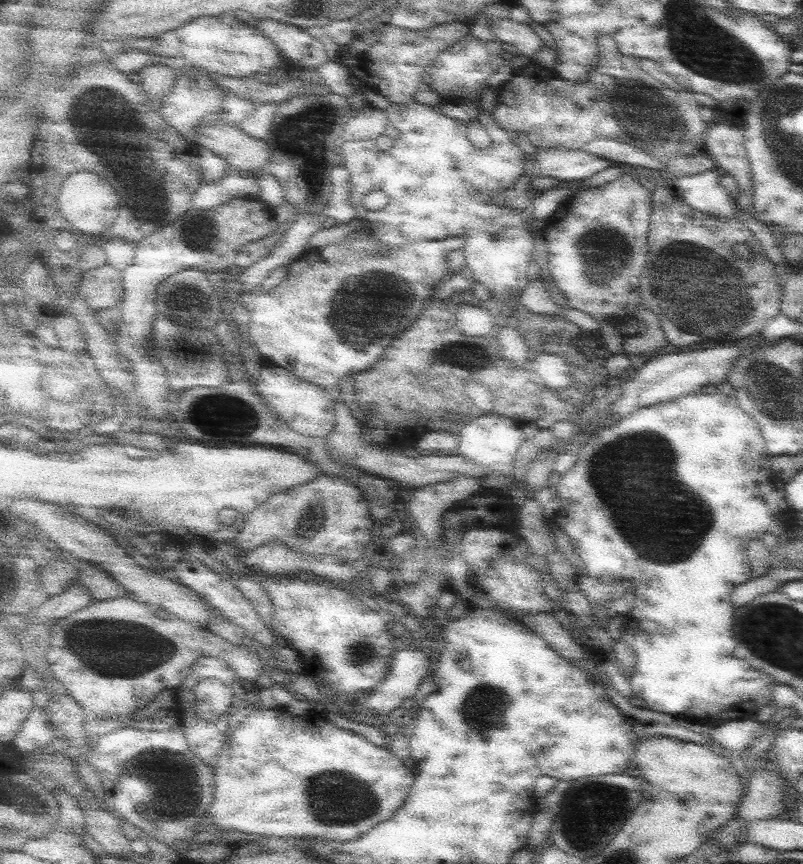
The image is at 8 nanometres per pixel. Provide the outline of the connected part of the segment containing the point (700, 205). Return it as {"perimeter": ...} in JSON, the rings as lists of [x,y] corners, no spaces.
{"perimeter":[[[719,169],[674,178],[684,200],[696,210],[719,220],[736,217],[736,198],[722,186]]]}

